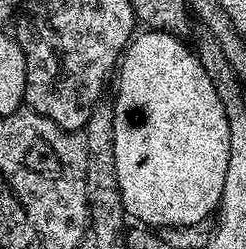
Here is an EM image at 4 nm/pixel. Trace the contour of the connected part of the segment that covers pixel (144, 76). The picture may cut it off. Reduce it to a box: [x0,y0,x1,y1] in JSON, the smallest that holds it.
[112,29,229,228]

